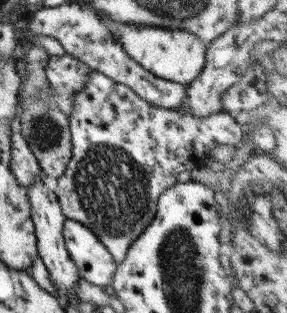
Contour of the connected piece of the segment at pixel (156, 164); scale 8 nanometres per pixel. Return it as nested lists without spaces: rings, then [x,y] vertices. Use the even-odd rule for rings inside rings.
[[[94,70],[88,75],[86,87],[72,98],[74,111],[69,119],[71,158],[64,175],[54,179],[54,193],[64,216],[88,227],[108,248],[117,264],[124,261],[132,242],[150,225],[160,195],[176,185],[178,173],[205,167],[212,149],[226,144],[237,147],[245,138],[245,128],[226,111],[208,117],[194,117],[176,109],[160,108],[136,95],[128,86]]]

